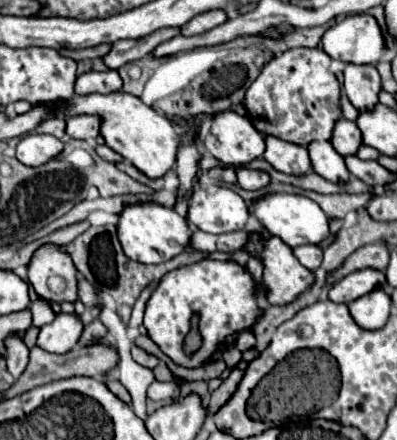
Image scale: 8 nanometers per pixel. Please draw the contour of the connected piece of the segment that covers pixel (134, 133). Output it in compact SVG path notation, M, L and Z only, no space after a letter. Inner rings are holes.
M110 93L110 95L82 95L72 99L68 105L58 107L58 113L64 117L74 117L80 113L88 115L100 115L102 117L102 127L100 133L106 139L106 145L120 153L124 159L128 159L138 171L142 171L150 179L164 177L168 171L174 169L176 165L176 145L178 145L178 135L174 131L174 125L168 117L160 115L156 109L144 105L138 97L128 95L128 93Z

